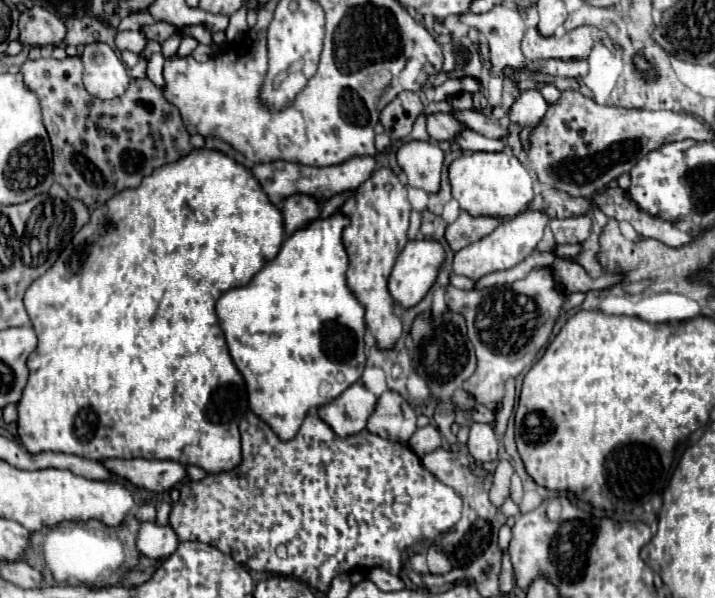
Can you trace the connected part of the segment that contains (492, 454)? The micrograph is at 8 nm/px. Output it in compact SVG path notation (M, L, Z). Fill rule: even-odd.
M472 424L470 438L468 438L468 450L478 464L496 460L498 458L498 440L494 436L492 426Z

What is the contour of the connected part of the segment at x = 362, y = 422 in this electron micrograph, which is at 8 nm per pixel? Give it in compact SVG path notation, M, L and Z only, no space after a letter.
M360 382L348 386L344 394L332 402L318 406L318 416L338 434L350 436L366 428L366 420L376 406L376 396L370 394Z

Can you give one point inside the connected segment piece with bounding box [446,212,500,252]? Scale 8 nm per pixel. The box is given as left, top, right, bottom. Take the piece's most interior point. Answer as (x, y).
(465, 230)

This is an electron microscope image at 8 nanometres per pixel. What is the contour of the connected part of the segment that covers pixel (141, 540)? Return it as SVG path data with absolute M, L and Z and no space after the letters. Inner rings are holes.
M142 522L136 548L148 560L164 560L168 558L178 546L178 538L170 526L158 526L154 522Z

